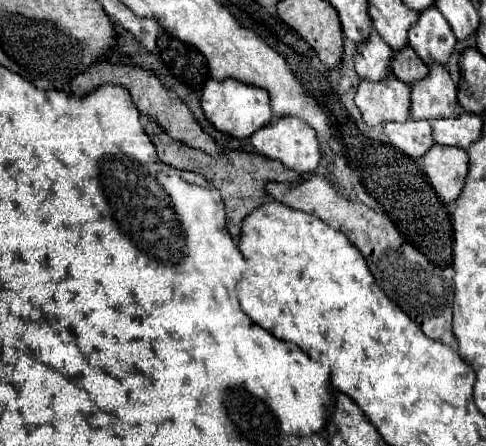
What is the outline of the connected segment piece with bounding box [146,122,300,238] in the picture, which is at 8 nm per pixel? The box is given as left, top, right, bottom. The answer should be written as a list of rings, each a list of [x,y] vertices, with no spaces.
[[[148,122],[146,134],[154,142],[160,162],[164,162],[164,164],[168,164],[172,168],[178,168],[178,170],[196,172],[196,174],[204,176],[208,182],[212,182],[222,192],[222,198],[226,202],[228,232],[232,234],[232,238],[238,238],[240,224],[242,224],[244,216],[248,216],[252,210],[256,210],[258,206],[264,204],[264,200],[266,200],[266,192],[264,192],[266,182],[272,182],[272,180],[274,182],[298,182],[300,180],[300,174],[296,174],[296,172],[280,166],[276,160],[268,160],[266,156],[260,156],[260,154],[254,154],[254,152],[246,152],[246,150],[224,150],[222,156],[210,156],[210,154],[202,152],[202,150],[194,150],[194,148],[182,144],[182,142],[172,140],[154,122]]]

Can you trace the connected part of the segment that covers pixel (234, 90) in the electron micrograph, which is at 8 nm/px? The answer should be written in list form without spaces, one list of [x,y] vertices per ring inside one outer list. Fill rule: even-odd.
[[[208,80],[202,90],[202,110],[220,132],[226,132],[234,138],[250,138],[256,130],[266,128],[272,122],[268,92],[238,80]]]

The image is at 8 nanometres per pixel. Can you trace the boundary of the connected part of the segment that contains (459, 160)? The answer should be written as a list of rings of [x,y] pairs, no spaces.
[[[432,146],[424,156],[424,172],[440,198],[456,202],[468,174],[468,154],[450,146]]]

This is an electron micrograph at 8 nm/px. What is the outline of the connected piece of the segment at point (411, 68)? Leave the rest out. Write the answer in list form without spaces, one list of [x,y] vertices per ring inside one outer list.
[[[406,46],[404,50],[394,52],[392,74],[398,76],[404,84],[412,86],[412,84],[416,84],[418,80],[422,80],[428,74],[428,68],[424,66],[424,62],[418,60],[416,52],[410,46]]]

